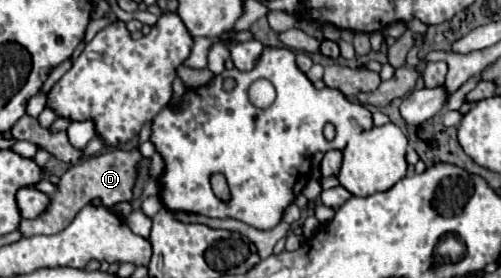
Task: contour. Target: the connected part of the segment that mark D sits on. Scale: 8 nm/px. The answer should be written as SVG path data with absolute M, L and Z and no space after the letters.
M109 149L105 155L97 155L91 159L81 161L79 165L71 167L57 183L57 191L51 195L51 203L49 209L45 209L45 213L41 213L41 217L31 219L23 219L19 225L19 233L23 237L33 237L33 235L51 235L51 233L59 233L63 231L73 217L79 213L79 209L83 209L87 203L91 203L93 199L99 199L103 207L111 209L117 203L125 203L131 201L131 187L133 187L133 177L131 177L131 169L137 167L137 163L141 161L141 155L137 149L133 151L121 151L121 149Z

